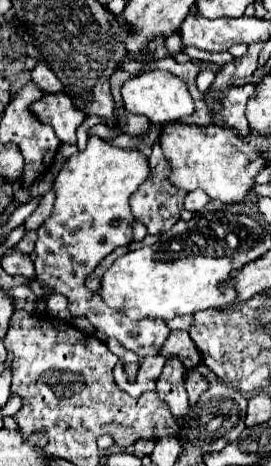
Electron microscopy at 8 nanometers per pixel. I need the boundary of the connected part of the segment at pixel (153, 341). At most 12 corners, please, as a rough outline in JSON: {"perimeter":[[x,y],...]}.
{"perimeter":[[97,136],[55,176],[37,282],[139,358],[165,322],[129,322],[85,278],[133,242],[139,150]]}

